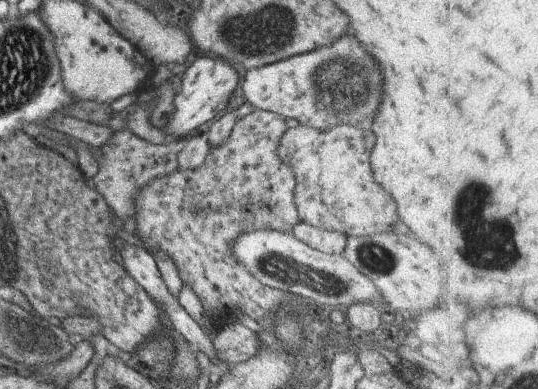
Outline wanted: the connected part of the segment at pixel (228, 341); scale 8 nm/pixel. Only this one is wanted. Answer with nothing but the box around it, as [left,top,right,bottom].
[212,321,261,366]

